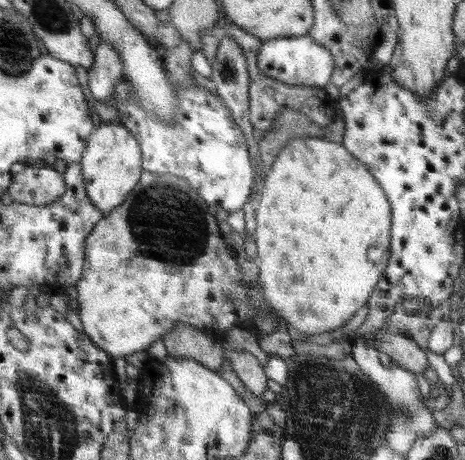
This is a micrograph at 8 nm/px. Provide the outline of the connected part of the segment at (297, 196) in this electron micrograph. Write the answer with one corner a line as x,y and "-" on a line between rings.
321,137
294,138
288,142
288,146
280,152
276,162
270,169
267,169
263,189
261,189
261,201
255,211
255,234
254,240
257,245
259,267
259,279
263,285
262,291
265,300
270,305
273,313
287,319
288,325
295,327
297,331
308,333
309,335
321,335
325,331
329,332
338,327
345,326
347,321
359,311
367,299
372,297
373,291
380,284
383,271
385,271
387,262
390,259
390,234
392,212
389,200
385,192
375,177
365,168
365,164
357,160
357,157
351,155
343,143
335,143
329,139

